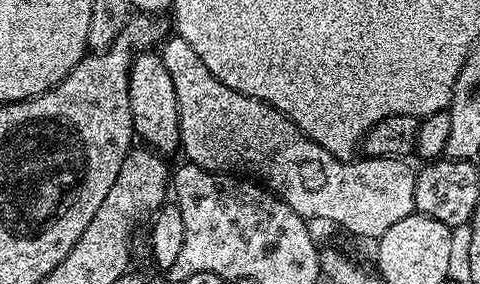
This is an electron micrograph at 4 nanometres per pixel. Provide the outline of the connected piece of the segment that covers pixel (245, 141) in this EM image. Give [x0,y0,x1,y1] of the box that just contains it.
[159,34,416,241]

